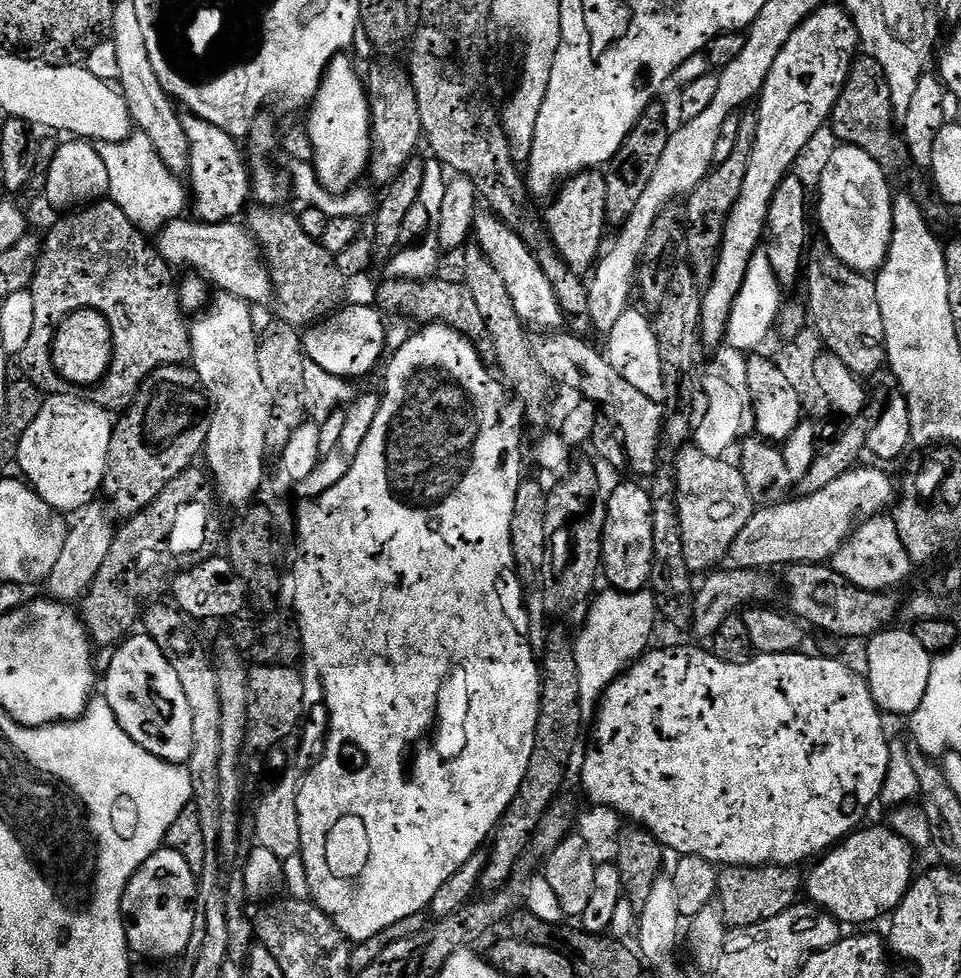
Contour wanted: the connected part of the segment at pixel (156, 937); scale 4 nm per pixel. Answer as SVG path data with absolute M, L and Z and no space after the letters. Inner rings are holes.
M167 846L161 847L155 852L137 872L130 878L130 882L124 891L124 897L120 903L120 915L124 917L124 929L128 939L129 949L137 957L153 956L153 961L164 962L171 956L183 957L186 946L190 942L190 930L194 930L194 905L196 902L196 889L198 876L186 866L186 858Z

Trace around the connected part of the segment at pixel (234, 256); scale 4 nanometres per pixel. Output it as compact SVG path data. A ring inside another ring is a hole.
M181 218L165 224L159 229L158 236L159 254L168 265L195 270L215 287L217 284L223 293L247 300L252 306L264 304L267 300L269 303L273 299L274 273L255 236L243 223L206 224L192 218Z

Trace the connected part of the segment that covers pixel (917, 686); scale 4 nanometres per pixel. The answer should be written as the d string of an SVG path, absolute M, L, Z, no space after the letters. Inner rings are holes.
M881 630L867 641L866 679L868 689L881 713L893 712L896 716L908 718L914 710L918 710L918 706L922 706L922 698L926 698L926 686L930 686L930 670L934 656L926 650L926 646L922 646L922 642L918 642L915 631L892 631Z

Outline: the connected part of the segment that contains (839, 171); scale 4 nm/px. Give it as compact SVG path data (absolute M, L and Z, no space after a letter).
M849 144L836 146L832 152L832 169L820 180L820 224L824 227L823 239L832 247L832 253L855 272L875 274L884 265L892 237L894 199L894 191L888 185L888 180L889 177L878 166L878 162L874 162L874 158L866 154L866 150Z

